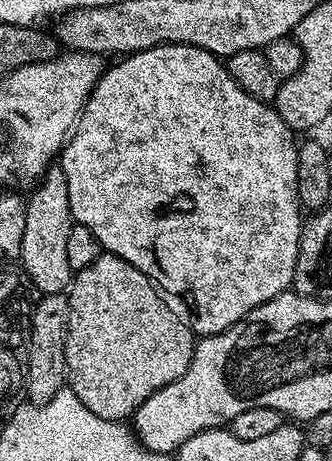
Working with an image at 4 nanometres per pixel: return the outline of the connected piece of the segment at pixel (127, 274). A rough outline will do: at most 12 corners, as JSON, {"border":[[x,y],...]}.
{"border":[[131,262],[67,295],[67,380],[128,421],[187,374],[195,333]]}

